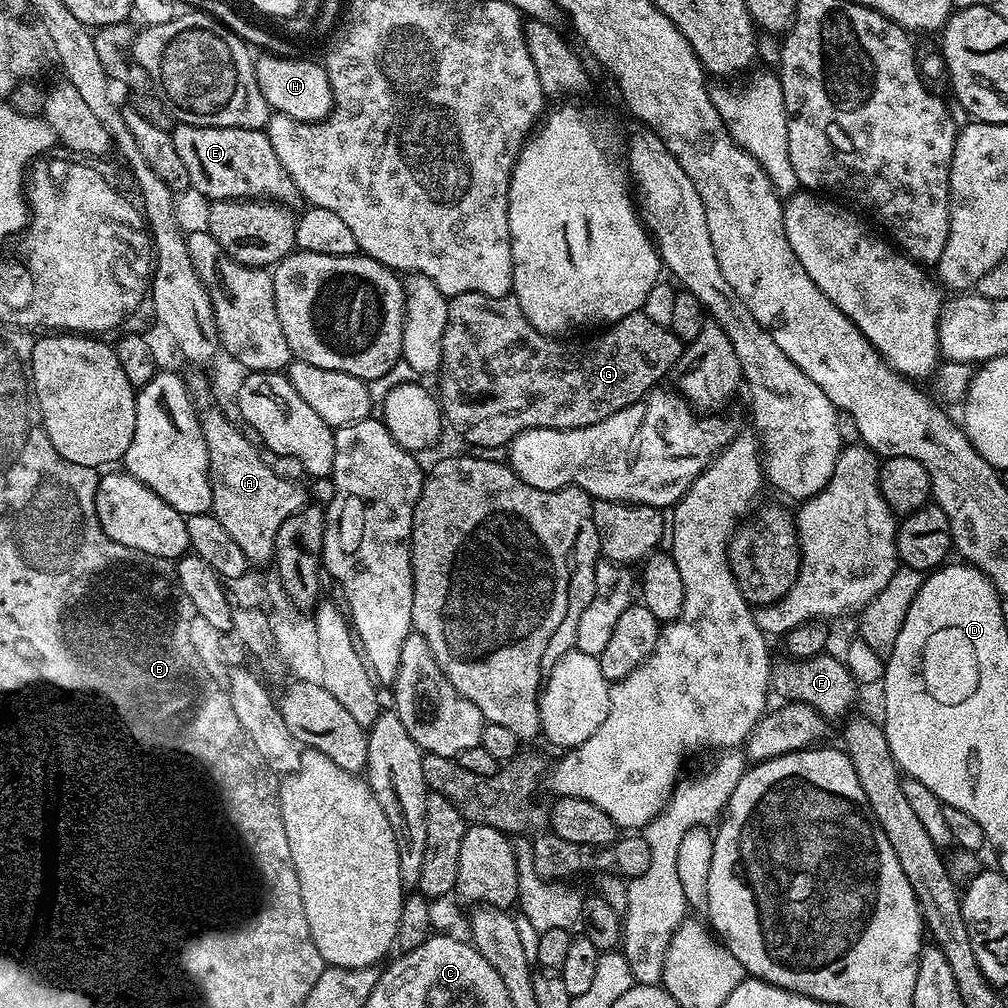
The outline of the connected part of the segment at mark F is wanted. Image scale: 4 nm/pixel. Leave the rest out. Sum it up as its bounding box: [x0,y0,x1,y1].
[770,654,858,722]

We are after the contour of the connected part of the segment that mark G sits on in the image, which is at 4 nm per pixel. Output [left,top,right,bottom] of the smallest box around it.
[438,292,682,448]

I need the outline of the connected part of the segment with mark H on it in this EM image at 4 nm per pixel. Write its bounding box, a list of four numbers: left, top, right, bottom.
[254,54,332,122]

